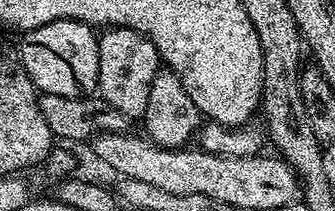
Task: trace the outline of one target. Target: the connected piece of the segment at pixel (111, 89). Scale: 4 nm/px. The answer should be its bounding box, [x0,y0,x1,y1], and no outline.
[98,28,160,118]

